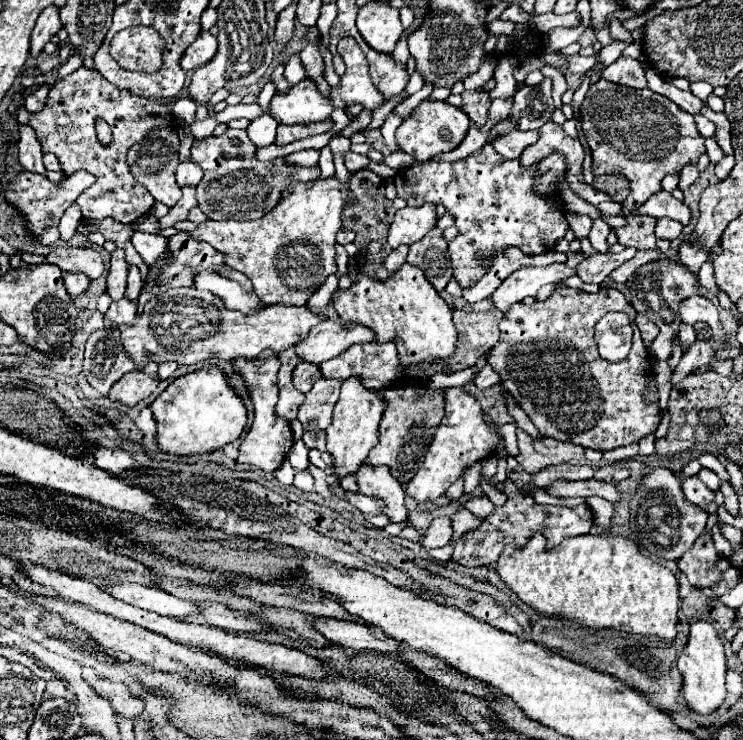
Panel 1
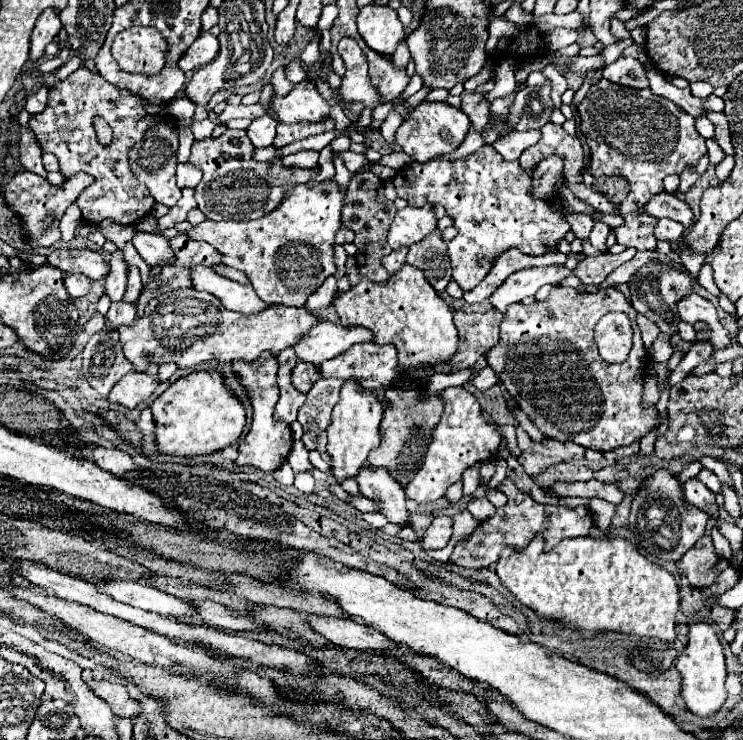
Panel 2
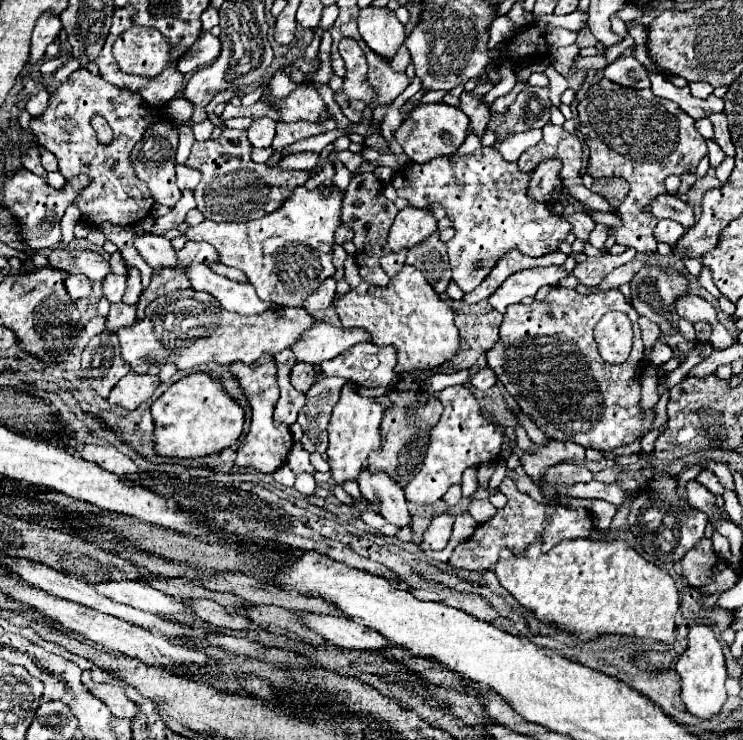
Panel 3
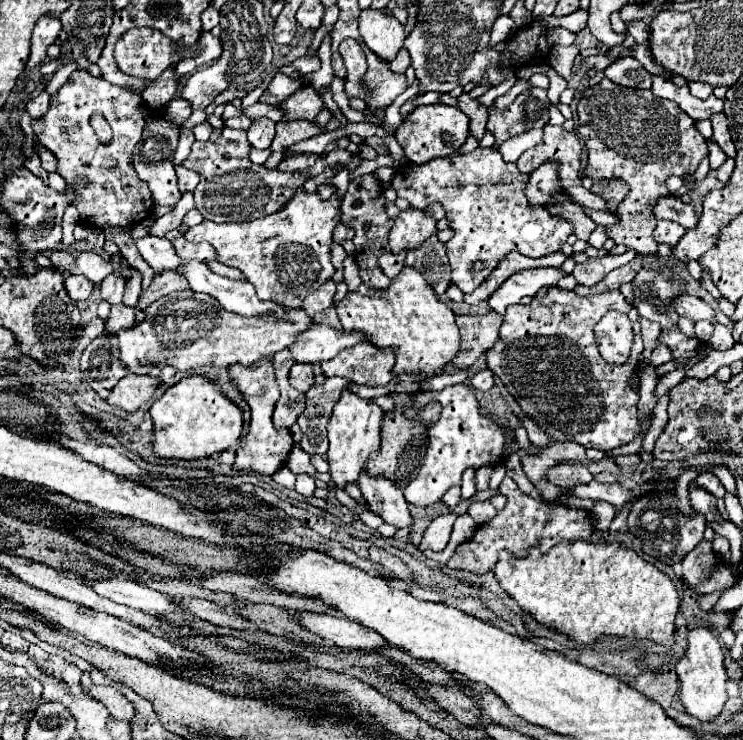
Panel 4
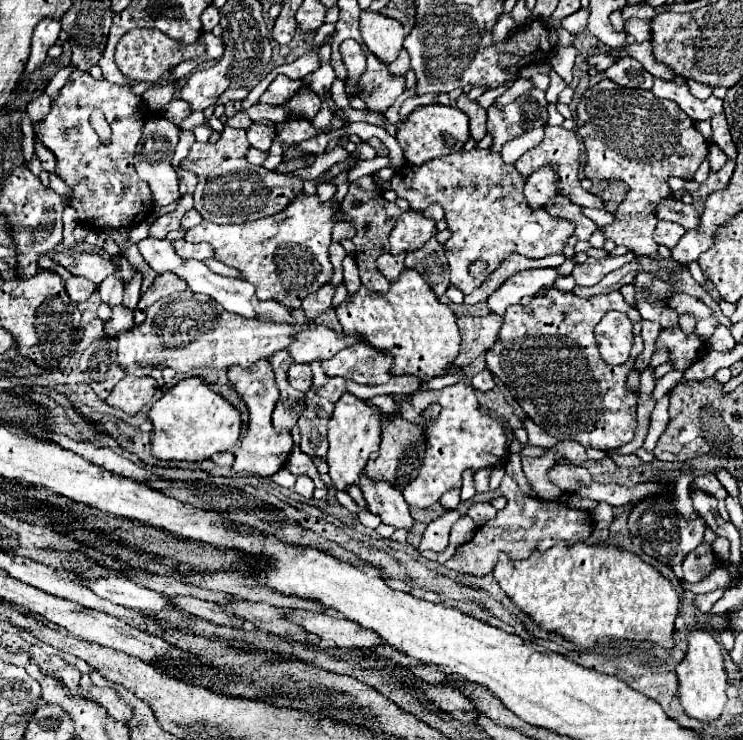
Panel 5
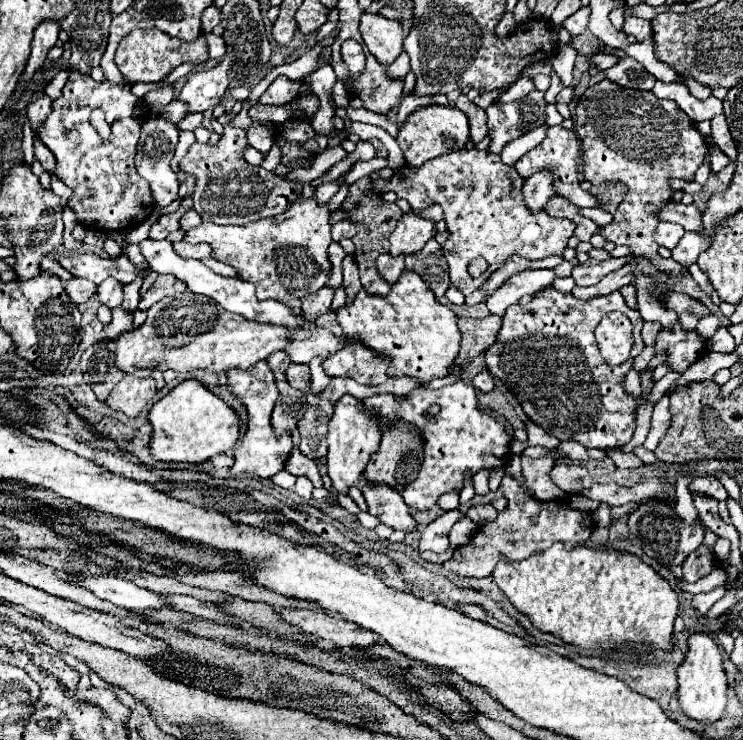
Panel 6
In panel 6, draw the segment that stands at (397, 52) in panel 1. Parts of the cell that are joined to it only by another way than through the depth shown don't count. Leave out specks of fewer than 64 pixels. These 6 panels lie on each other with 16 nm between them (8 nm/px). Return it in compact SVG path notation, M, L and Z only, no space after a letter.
M402 50L402 54L388 66L388 74L394 76L394 78L404 78L404 76L408 74L408 70L410 70L410 58L408 58L408 54Z

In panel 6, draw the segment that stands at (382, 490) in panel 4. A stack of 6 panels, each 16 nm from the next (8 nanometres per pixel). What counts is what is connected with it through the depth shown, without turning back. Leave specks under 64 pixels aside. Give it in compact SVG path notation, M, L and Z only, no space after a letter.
M364 476L360 490L368 502L368 512L378 516L382 524L392 526L394 530L406 530L406 532L414 530L416 520L410 516L408 506L404 506L404 498L400 492L384 484L368 484Z

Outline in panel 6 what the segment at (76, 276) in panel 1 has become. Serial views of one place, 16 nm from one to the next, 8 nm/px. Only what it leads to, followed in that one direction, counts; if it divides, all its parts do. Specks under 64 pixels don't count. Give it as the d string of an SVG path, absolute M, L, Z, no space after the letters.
M72 276L70 280L64 282L66 284L66 292L68 296L72 298L72 302L80 304L80 302L86 302L94 292L96 292L96 284L92 284L90 280L84 280L84 278L76 278Z

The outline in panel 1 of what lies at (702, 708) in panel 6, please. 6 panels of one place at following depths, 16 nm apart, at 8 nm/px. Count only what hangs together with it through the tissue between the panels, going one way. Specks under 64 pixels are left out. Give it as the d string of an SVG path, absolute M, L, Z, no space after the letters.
M696 620L690 624L688 644L684 646L680 658L678 658L678 670L684 676L684 698L688 706L700 714L714 712L726 698L724 688L724 676L726 676L726 656L722 640L718 638L718 632L714 626L706 620Z

